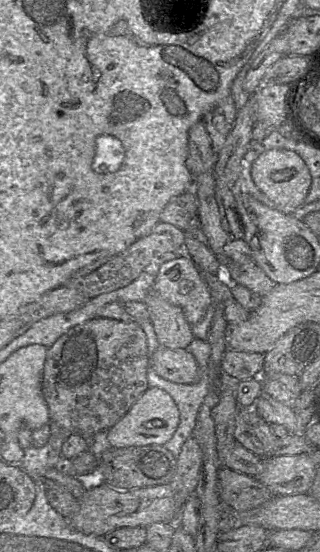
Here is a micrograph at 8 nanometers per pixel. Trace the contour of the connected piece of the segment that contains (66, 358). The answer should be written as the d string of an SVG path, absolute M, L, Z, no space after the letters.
M96 317L69 329L46 352L42 393L49 409L50 423L83 436L89 445L88 436L114 426L148 389L148 368L147 337L140 324Z

